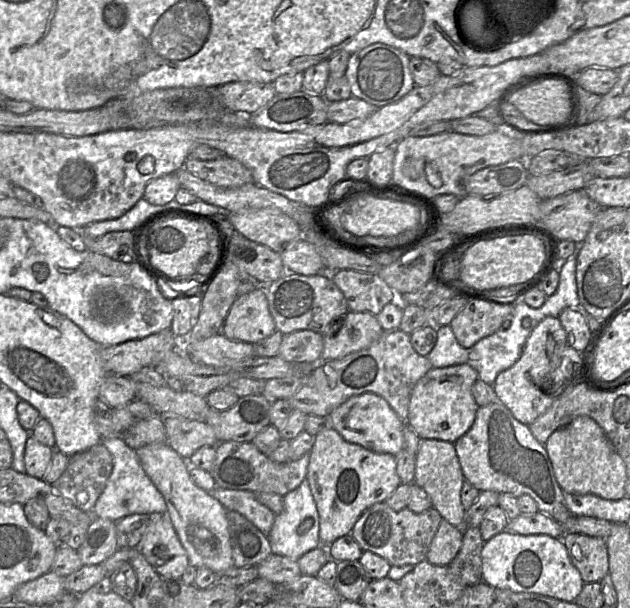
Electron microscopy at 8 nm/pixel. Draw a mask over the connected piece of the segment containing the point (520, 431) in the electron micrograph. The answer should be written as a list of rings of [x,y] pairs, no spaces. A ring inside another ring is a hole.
[[[502,402],[480,406],[477,409],[473,425],[454,442],[454,445],[465,480],[478,490],[507,492],[515,497],[527,494],[535,500],[539,511],[551,516],[560,524],[573,515],[566,506],[564,491],[556,480],[545,446],[536,440],[529,425],[519,422]]]

